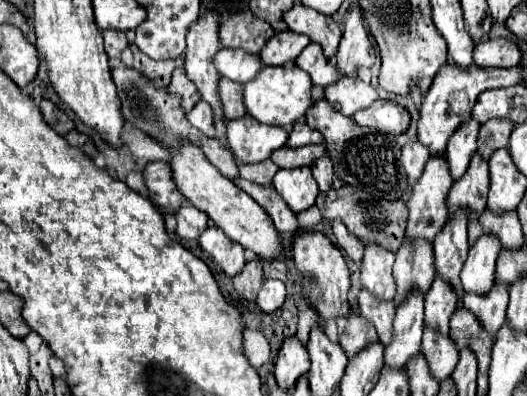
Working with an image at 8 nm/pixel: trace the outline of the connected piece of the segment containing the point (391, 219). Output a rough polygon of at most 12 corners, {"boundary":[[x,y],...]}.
{"boundary":[[344,184],[322,192],[322,220],[340,218],[364,244],[396,252],[408,208]]}

